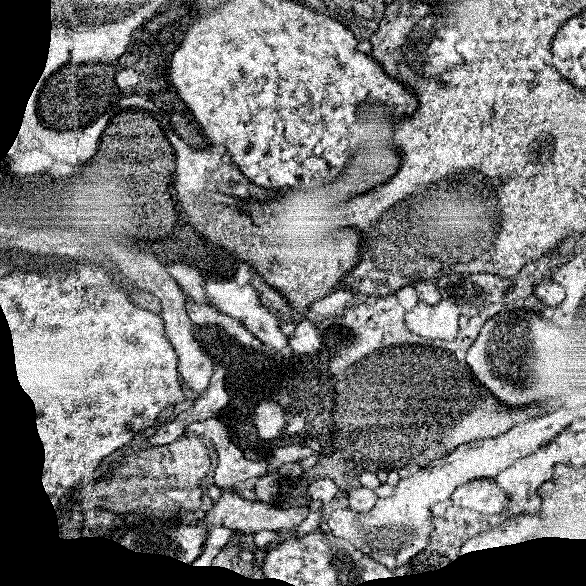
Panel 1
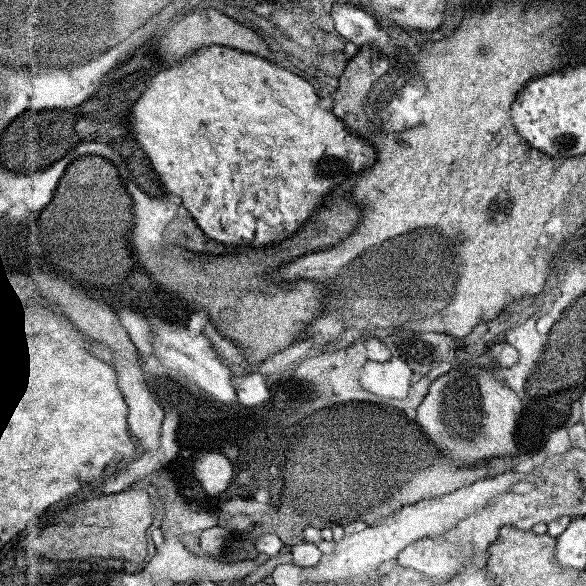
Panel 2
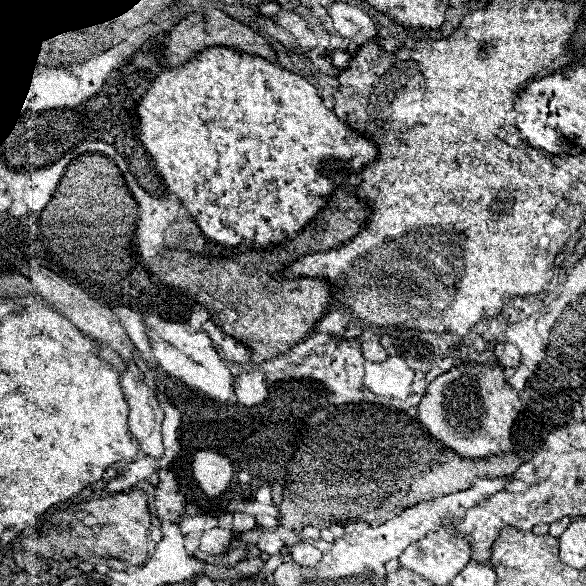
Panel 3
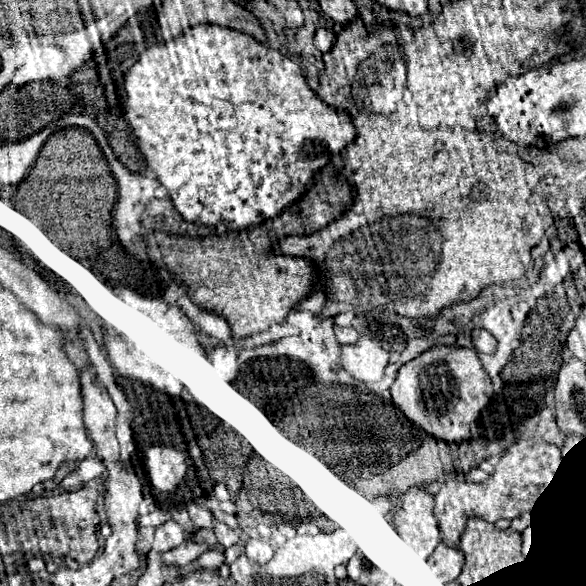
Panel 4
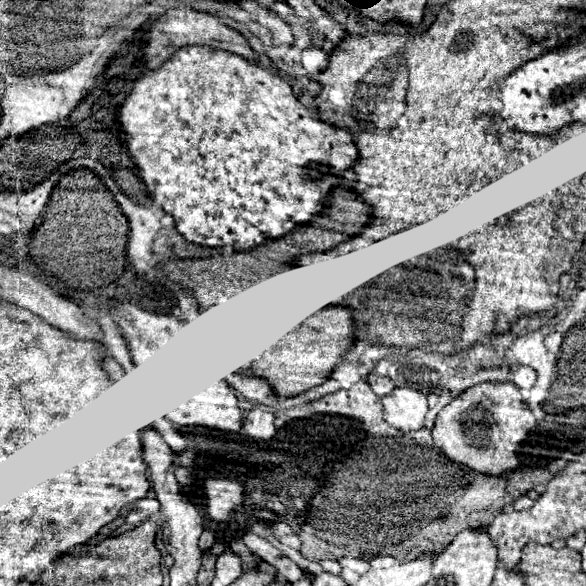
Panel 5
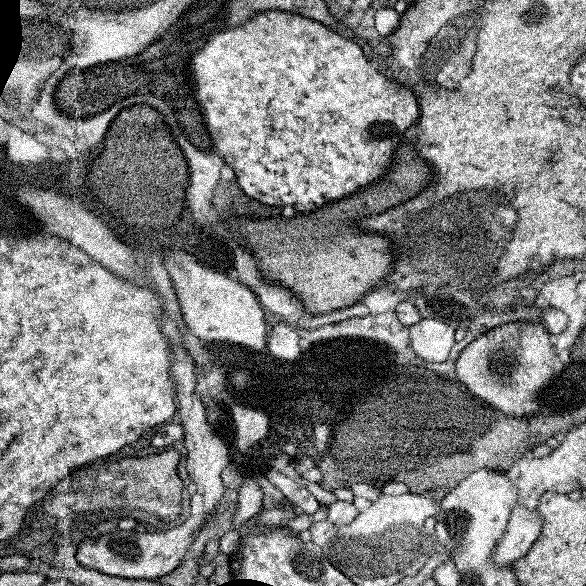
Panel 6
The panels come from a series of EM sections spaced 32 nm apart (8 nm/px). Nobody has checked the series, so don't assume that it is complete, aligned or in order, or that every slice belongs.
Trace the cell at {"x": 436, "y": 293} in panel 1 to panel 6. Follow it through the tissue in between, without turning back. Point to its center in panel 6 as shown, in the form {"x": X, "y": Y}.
{"x": 407, "y": 314}

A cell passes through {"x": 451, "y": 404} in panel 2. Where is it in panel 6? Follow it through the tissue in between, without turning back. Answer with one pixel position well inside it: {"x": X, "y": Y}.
{"x": 506, "y": 368}

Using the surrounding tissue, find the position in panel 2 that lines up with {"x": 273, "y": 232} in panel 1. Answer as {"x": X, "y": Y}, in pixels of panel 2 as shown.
{"x": 226, "y": 285}

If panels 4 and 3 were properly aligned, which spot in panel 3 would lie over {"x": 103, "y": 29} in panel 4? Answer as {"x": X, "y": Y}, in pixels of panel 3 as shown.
{"x": 119, "y": 55}

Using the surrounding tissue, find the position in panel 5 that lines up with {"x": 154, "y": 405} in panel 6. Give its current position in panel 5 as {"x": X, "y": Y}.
{"x": 129, "y": 486}

